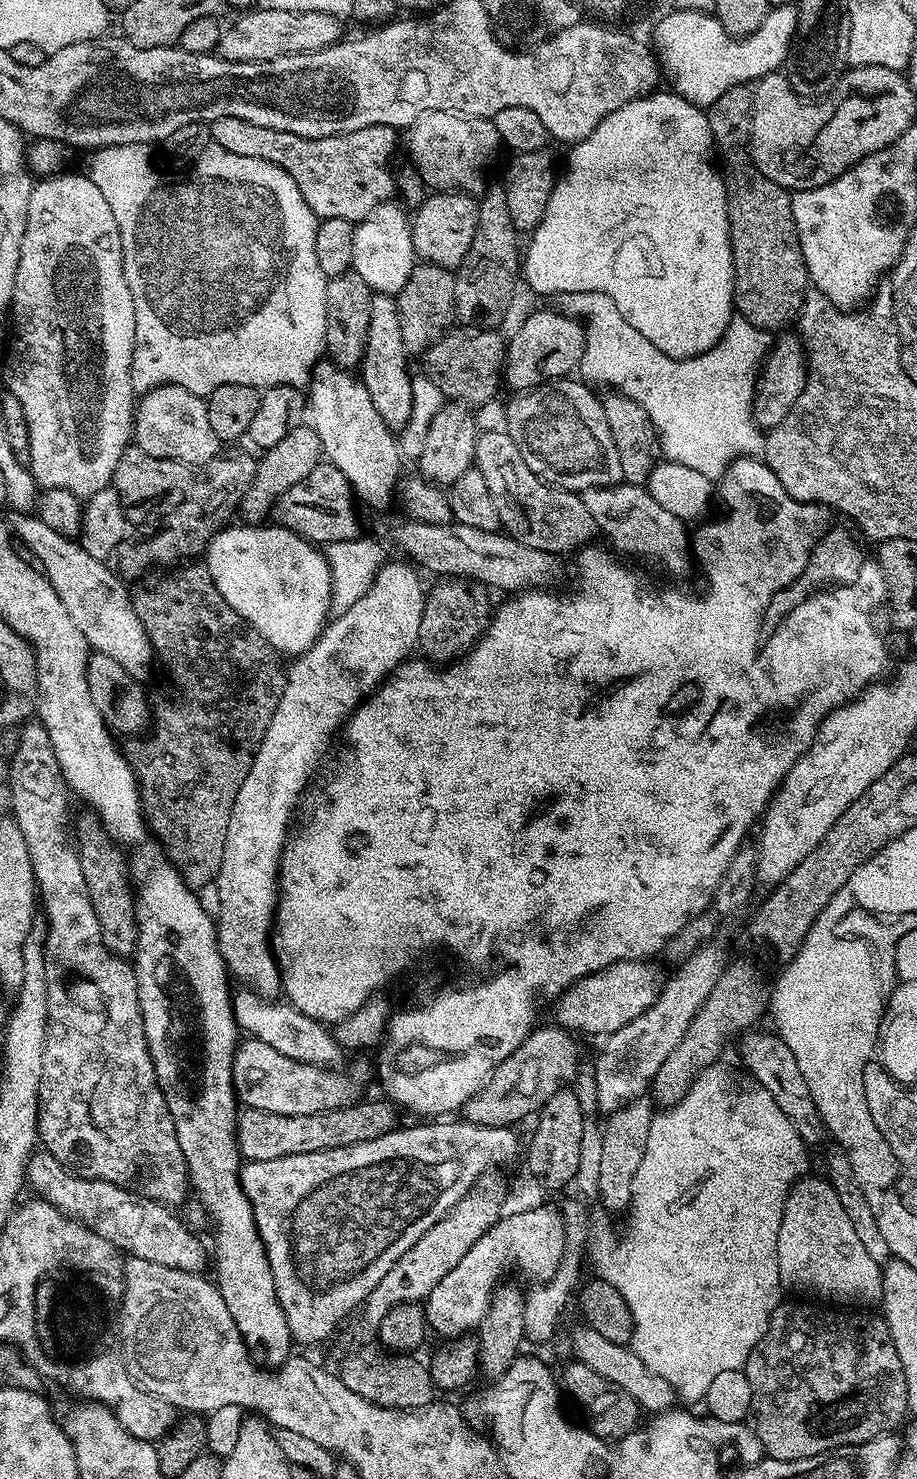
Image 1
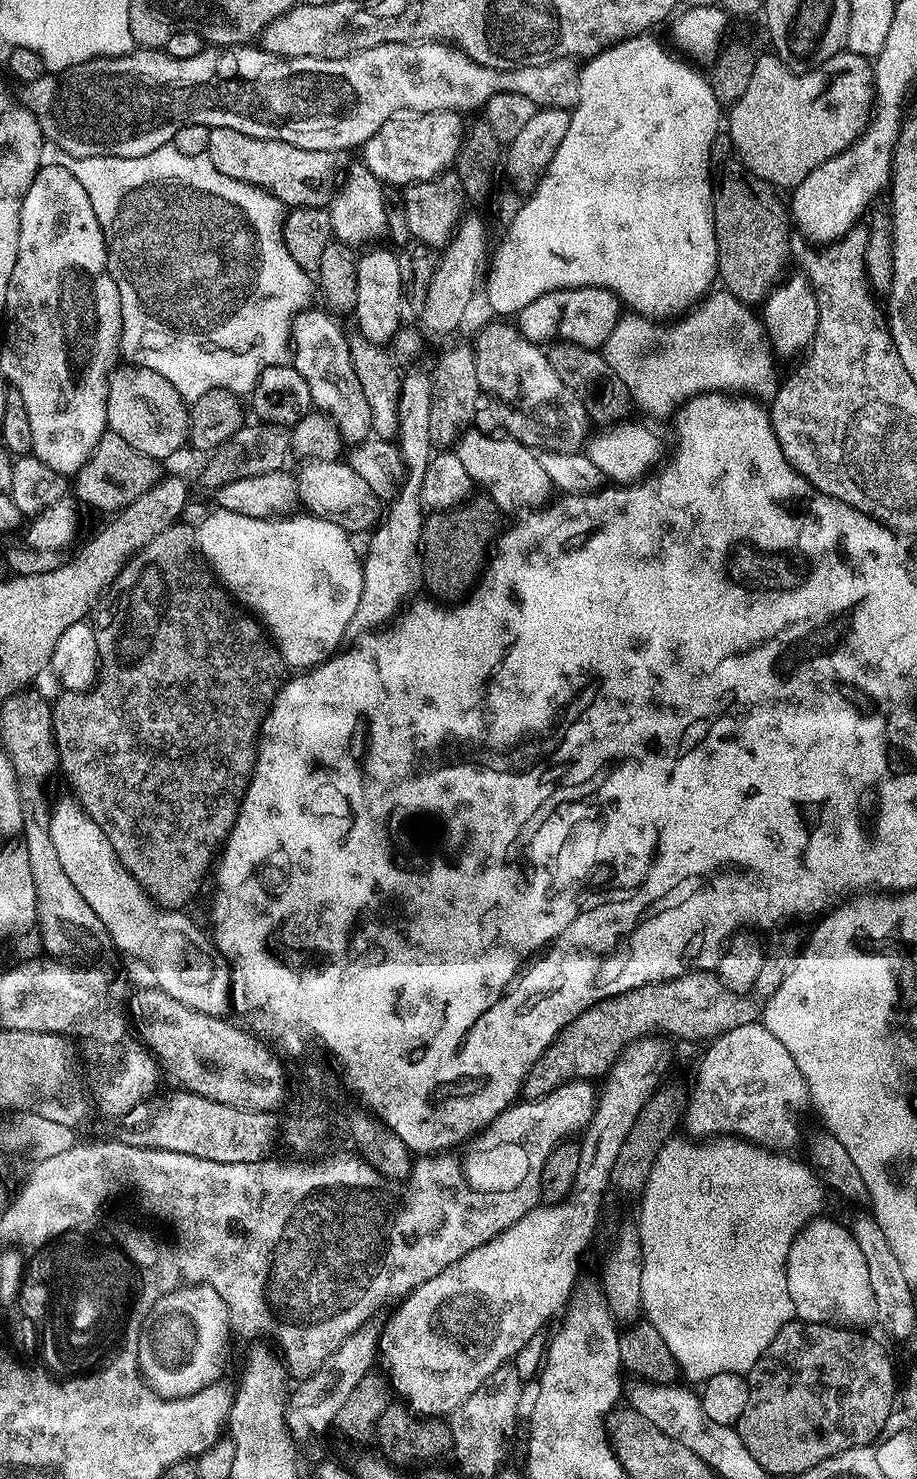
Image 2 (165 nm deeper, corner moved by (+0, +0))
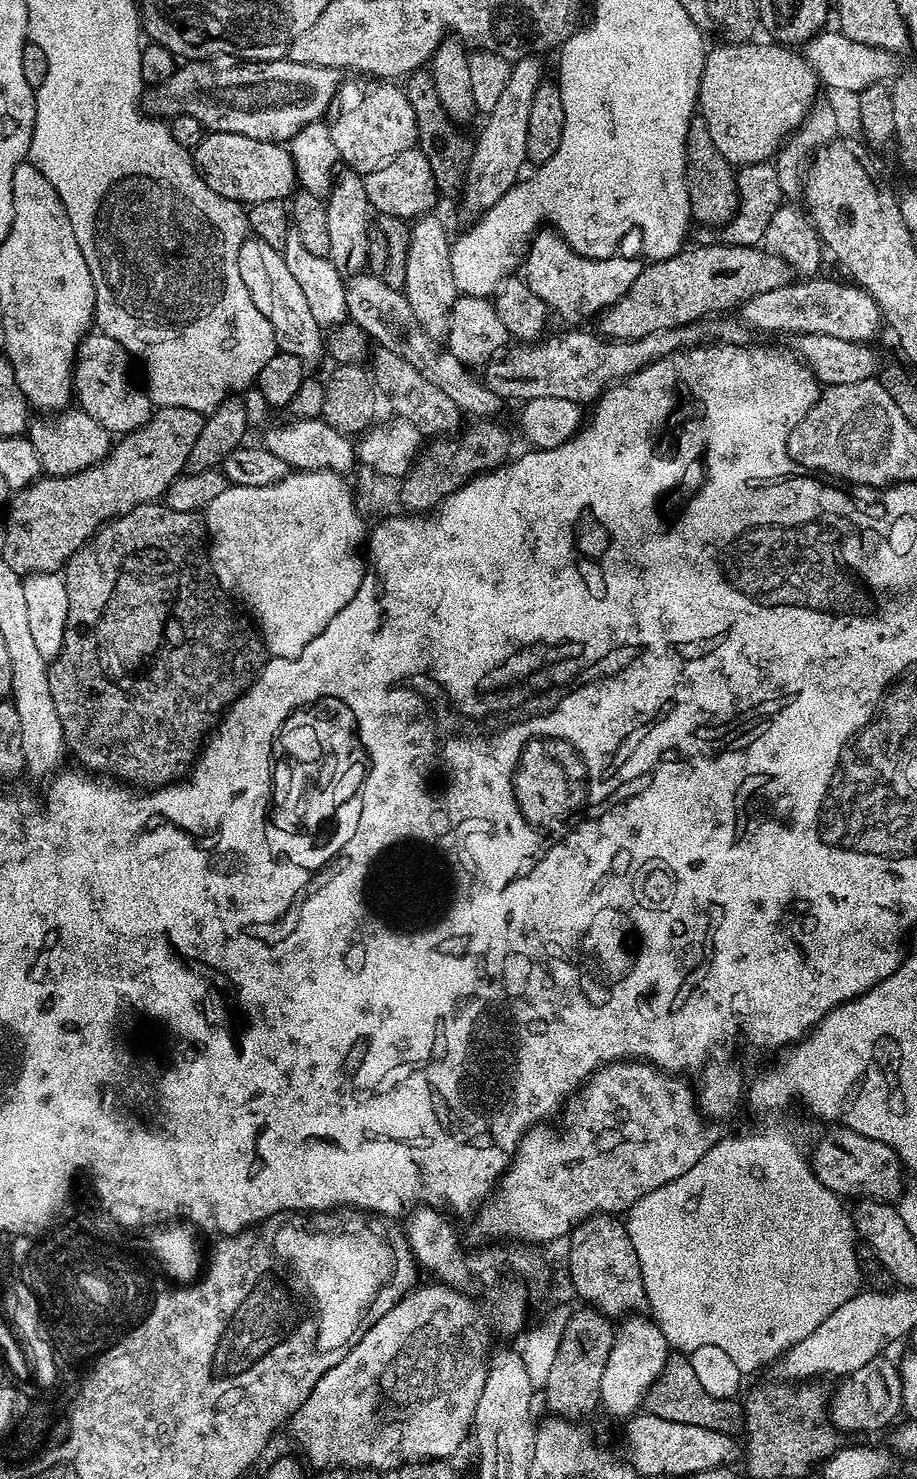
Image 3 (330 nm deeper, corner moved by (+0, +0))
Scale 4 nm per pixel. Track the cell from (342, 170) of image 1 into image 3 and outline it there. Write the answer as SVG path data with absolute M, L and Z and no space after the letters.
M208 132L202 138L202 142L198 142L198 146L191 149L191 153L198 174L204 179L206 186L210 186L214 194L222 194L222 198L227 200L237 200L242 205L251 206L271 200L287 201L297 191L298 181L292 153L283 143L246 138L246 134L233 132Z

